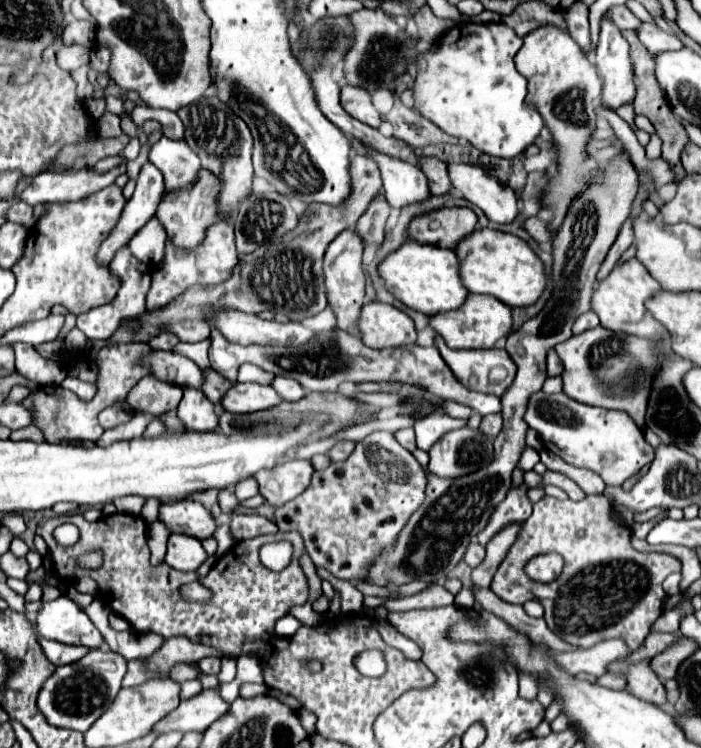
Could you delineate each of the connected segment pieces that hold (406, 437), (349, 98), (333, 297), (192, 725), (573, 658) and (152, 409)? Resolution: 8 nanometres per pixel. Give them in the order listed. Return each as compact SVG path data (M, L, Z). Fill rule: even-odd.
M405 428L405 430L397 430L395 432L395 440L403 446L403 448L407 448L409 452L413 452L417 446L415 446L415 432L413 432L413 428Z
M345 84L341 88L341 104L347 114L361 120L363 124L373 126L373 128L377 128L381 124L381 114L375 110L375 106L371 102L371 94L367 90Z
M351 228L343 230L341 234L337 234L337 238L329 244L327 252L325 252L325 284L327 284L327 298L329 304L335 310L337 316L337 326L343 328L345 332L357 334L357 318L363 306L363 296L365 296L365 274L361 270L361 252L363 252L363 240L359 238L359 234Z
M219 686L209 688L199 692L197 696L189 700L181 700L181 704L167 714L159 724L155 724L155 732L171 732L171 730L181 730L191 732L203 732L207 730L217 718L221 718L227 712L229 704L219 696Z
M611 638L611 640L603 640L603 642L595 644L593 648L563 652L563 654L557 654L555 658L557 658L559 666L565 668L567 672L573 672L573 674L589 672L599 678L599 676L607 674L609 664L623 662L623 660L627 660L629 654L631 654L631 650L625 644L625 640Z
M143 376L127 394L127 404L135 412L149 416L161 416L177 408L183 390L179 386L155 380L155 376Z

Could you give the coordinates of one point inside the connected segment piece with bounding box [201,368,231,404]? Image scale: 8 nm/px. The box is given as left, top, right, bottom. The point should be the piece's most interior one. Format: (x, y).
(214, 384)

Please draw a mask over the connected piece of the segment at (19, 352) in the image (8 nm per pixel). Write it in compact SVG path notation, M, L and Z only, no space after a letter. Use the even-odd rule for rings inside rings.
M17 342L17 344L13 344L13 348L15 348L15 368L19 374L23 374L29 380L35 380L39 384L59 386L65 380L65 376L67 376L65 368L53 360L41 358L33 350L33 346Z

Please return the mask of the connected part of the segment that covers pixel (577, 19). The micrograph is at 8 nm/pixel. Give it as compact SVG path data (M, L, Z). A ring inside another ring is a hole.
M575 2L571 8L563 12L563 18L569 26L569 34L575 38L579 48L585 54L591 54L593 46L591 46L591 36L589 36L589 6L585 6L583 2Z

